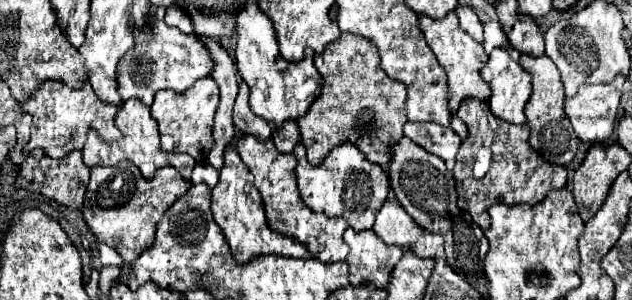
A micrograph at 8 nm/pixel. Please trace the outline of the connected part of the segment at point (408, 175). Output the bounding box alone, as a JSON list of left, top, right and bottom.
[389,137,489,279]

